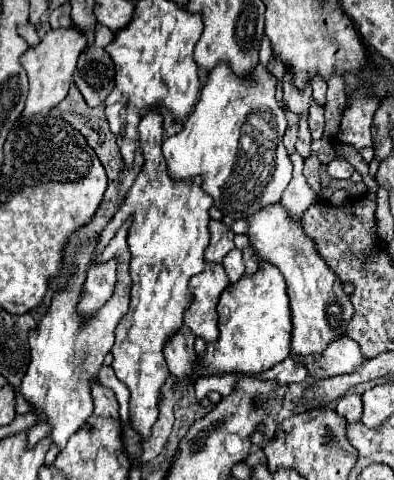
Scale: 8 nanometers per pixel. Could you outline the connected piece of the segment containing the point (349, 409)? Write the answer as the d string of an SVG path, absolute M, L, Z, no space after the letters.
M347 394L337 400L335 410L347 420L347 422L359 422L361 418L361 396L359 394Z

